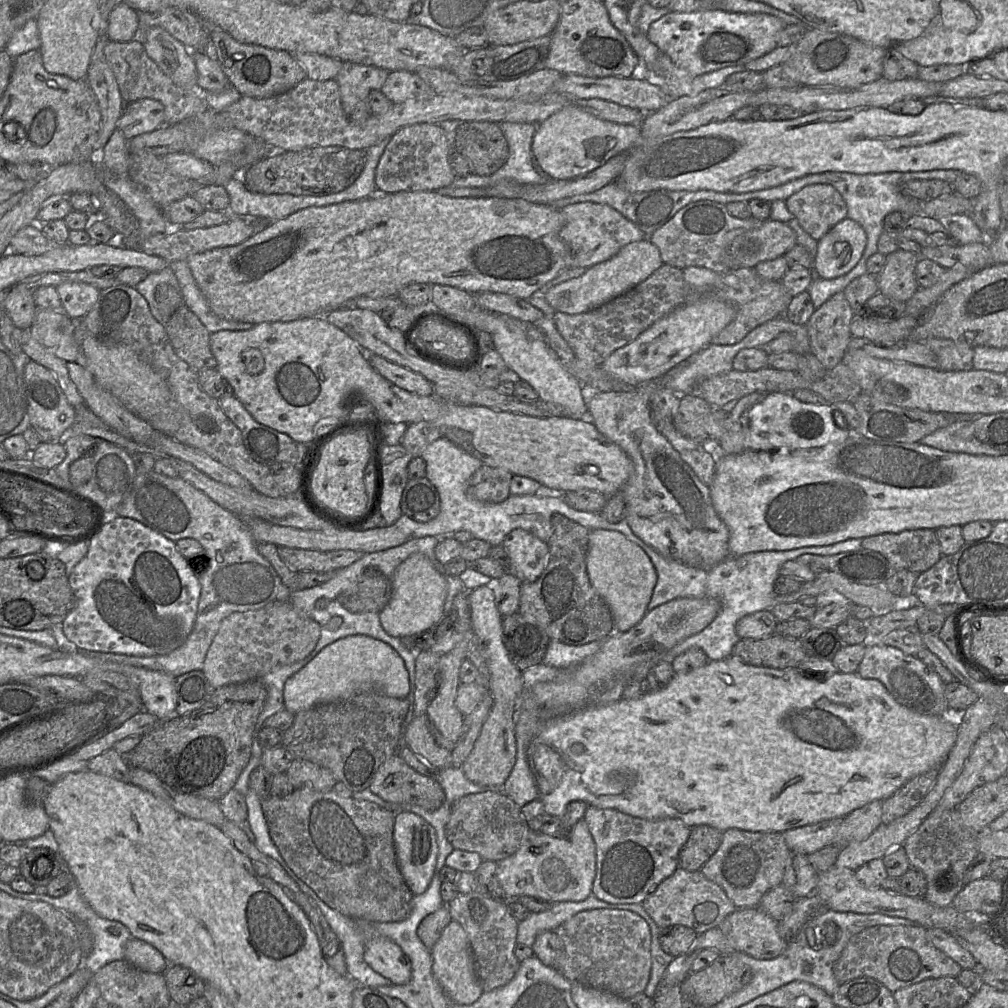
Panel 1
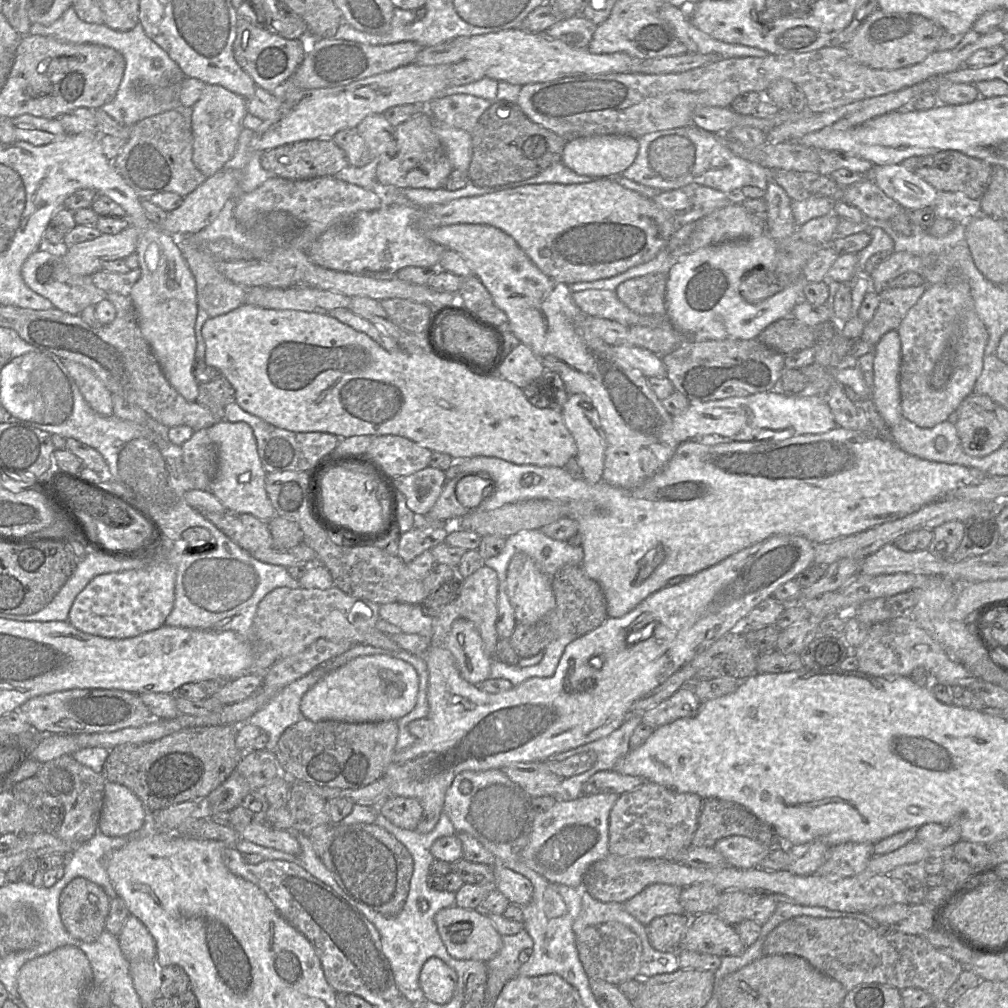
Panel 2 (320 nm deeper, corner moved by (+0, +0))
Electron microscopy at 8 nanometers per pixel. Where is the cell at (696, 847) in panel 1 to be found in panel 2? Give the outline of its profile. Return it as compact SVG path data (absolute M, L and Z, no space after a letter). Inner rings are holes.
M720 798L703 799L698 827L691 844L695 847L713 847L718 840L733 835L748 837L771 849L787 846L770 825L760 820L744 806Z

